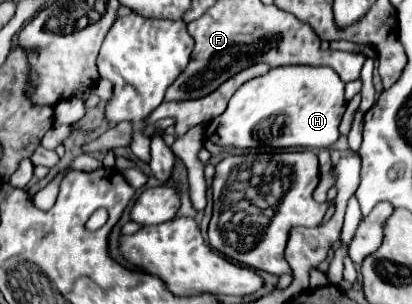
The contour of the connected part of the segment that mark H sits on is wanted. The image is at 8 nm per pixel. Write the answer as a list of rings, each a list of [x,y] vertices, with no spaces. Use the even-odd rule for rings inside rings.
[[[280,66],[264,76],[242,84],[230,98],[228,108],[206,126],[206,138],[222,148],[330,148],[340,132],[338,124],[346,110],[344,82],[326,66]],[[282,116],[284,122],[262,122]]]

